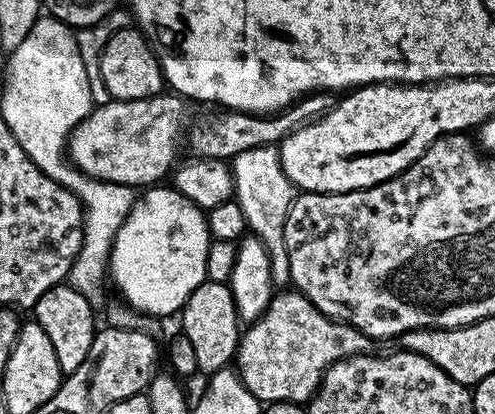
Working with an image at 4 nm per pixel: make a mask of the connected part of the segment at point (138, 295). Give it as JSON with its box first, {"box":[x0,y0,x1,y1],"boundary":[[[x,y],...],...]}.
{"box":[108,184,211,315],"boundary":[[[169,184],[140,191],[109,253],[108,277],[137,310],[176,315],[186,300],[207,281],[207,248],[211,241],[206,211]]]}

